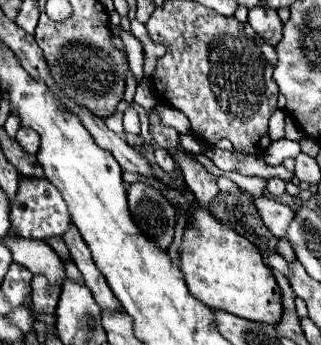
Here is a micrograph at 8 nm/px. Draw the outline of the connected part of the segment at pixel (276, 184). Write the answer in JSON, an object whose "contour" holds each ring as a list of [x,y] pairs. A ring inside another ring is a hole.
{"contour":[[[279,177],[269,179],[269,183],[267,183],[267,191],[271,193],[271,197],[273,197],[273,199],[281,197],[281,195],[285,193],[285,181],[283,181],[283,179],[279,179]]]}

